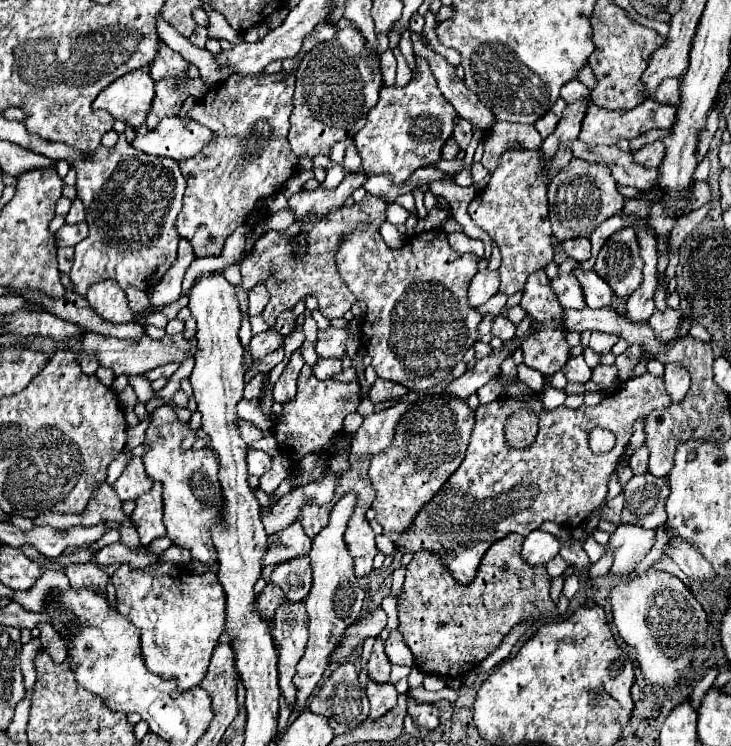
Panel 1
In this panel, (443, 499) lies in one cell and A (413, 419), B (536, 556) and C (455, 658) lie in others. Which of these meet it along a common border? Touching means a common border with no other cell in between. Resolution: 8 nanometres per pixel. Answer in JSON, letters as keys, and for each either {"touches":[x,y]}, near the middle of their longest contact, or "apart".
{"A":{"touches":[447,479]},"B":{"touches":[531,531]},"C":{"touches":[477,567]}}

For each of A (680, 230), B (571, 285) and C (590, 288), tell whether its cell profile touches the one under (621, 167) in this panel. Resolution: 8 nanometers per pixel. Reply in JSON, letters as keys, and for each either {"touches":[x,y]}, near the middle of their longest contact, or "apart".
{"A":"apart","B":"apart","C":"apart"}

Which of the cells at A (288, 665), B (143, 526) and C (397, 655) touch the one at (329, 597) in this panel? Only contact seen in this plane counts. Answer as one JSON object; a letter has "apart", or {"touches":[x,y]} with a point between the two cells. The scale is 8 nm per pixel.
{"A":{"touches":[303,652]},"B":"apart","C":"apart"}

